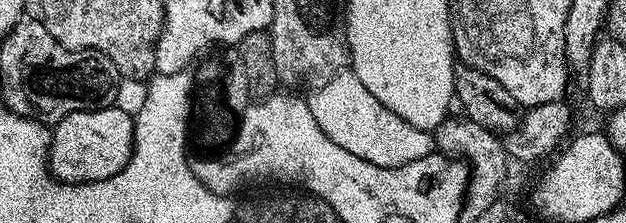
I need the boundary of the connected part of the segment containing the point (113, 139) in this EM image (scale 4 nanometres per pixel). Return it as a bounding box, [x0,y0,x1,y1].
[46,105,136,183]

